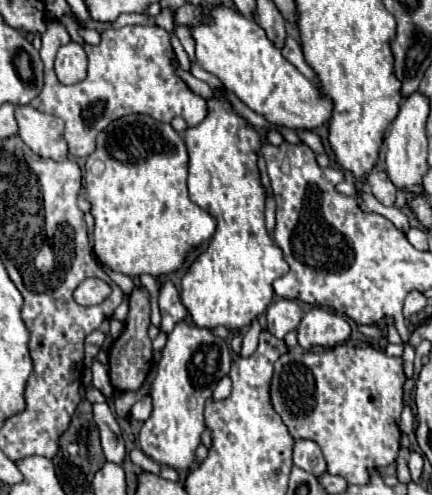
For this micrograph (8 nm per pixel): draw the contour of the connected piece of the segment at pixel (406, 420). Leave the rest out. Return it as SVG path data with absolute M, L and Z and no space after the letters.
M406 406L406 408L402 410L402 418L400 418L400 430L402 430L404 434L414 432L414 414L412 414L412 408L410 408L410 406Z

